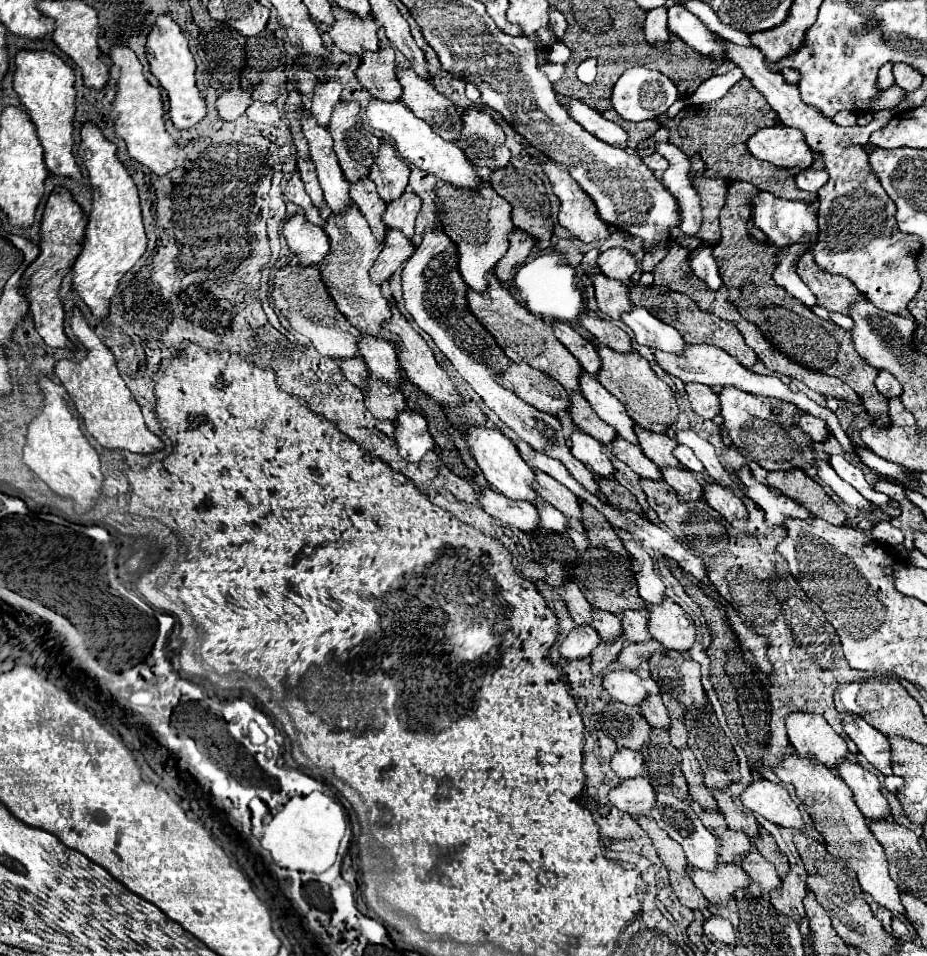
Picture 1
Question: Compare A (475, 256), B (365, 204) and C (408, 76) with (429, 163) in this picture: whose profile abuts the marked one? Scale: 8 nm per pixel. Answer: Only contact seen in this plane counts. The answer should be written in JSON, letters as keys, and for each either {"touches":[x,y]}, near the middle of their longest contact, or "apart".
{"A":{"touches":[459,186]},"B":"apart","C":{"touches":[426,122]}}

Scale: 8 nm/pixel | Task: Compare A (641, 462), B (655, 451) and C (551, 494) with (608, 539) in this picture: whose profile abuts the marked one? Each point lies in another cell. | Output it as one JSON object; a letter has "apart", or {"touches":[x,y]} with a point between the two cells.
{"A":"apart","B":"apart","C":{"touches":[580,509]}}

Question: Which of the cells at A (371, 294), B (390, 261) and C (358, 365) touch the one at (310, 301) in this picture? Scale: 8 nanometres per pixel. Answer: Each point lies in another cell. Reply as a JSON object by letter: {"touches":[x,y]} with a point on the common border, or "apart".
{"A":{"touches":[335,302]},"B":"apart","C":{"touches":[347,357]}}

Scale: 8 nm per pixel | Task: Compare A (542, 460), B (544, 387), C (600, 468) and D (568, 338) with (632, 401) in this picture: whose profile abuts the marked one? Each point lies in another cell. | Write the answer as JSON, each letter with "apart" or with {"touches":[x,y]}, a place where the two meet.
{"A":"apart","B":"apart","C":"apart","D":{"touches":[599,359]}}

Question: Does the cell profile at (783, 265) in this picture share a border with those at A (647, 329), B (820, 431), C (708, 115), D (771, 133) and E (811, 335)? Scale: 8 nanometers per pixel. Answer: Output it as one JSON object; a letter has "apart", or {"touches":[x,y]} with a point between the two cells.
{"A":"apart","B":"apart","C":{"touches":[787,198]},"D":"apart","E":{"touches":[781,286]}}

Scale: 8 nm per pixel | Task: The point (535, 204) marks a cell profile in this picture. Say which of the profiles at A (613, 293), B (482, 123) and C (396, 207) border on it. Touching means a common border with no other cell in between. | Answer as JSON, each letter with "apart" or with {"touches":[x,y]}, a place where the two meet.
{"A":"apart","B":{"touches":[500,168]},"C":"apart"}

